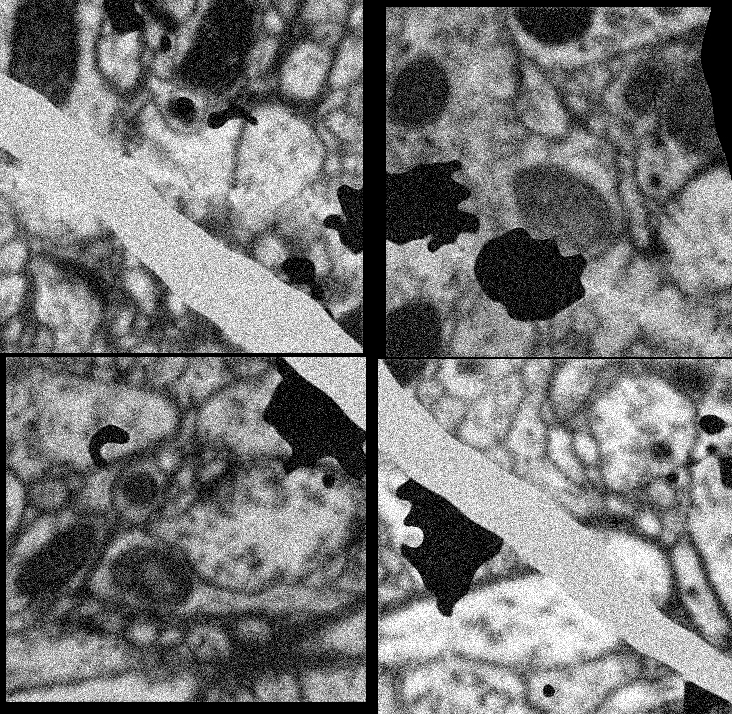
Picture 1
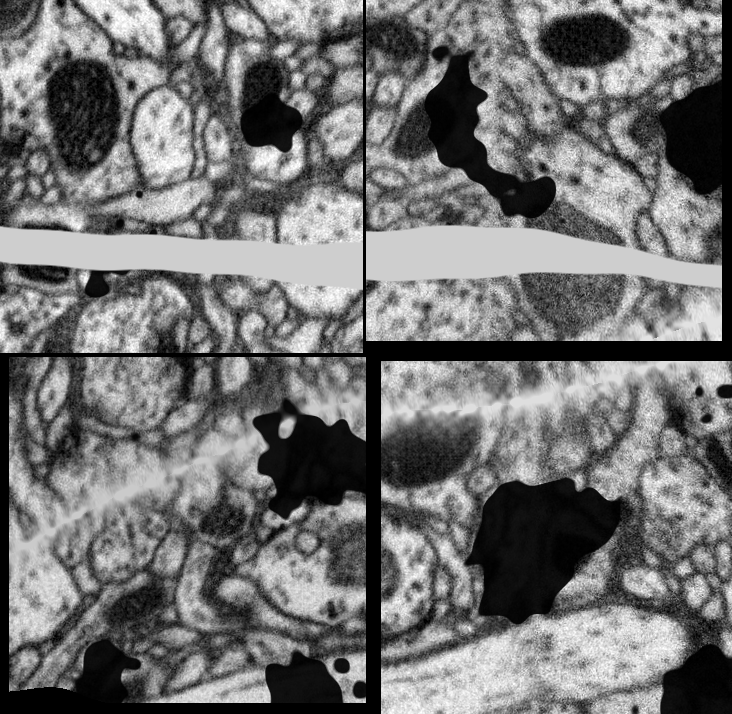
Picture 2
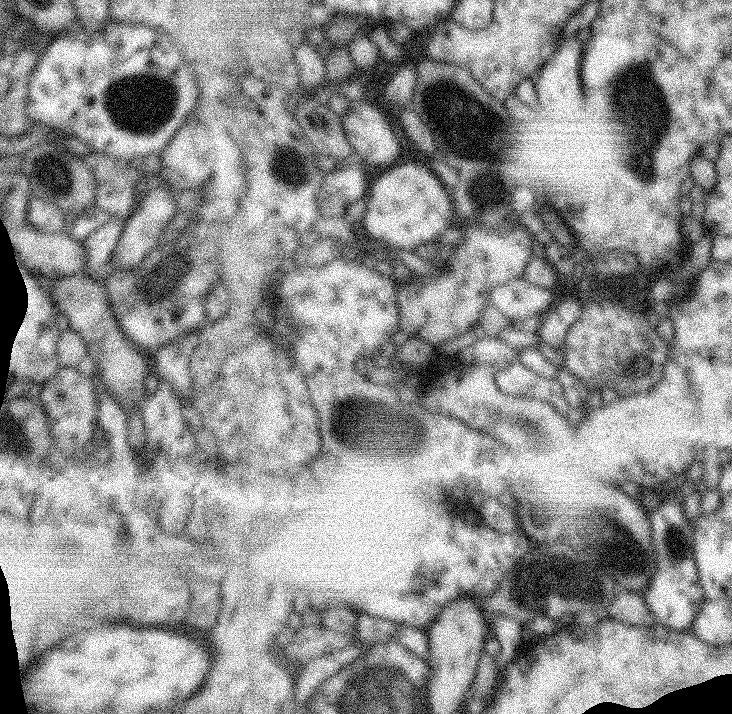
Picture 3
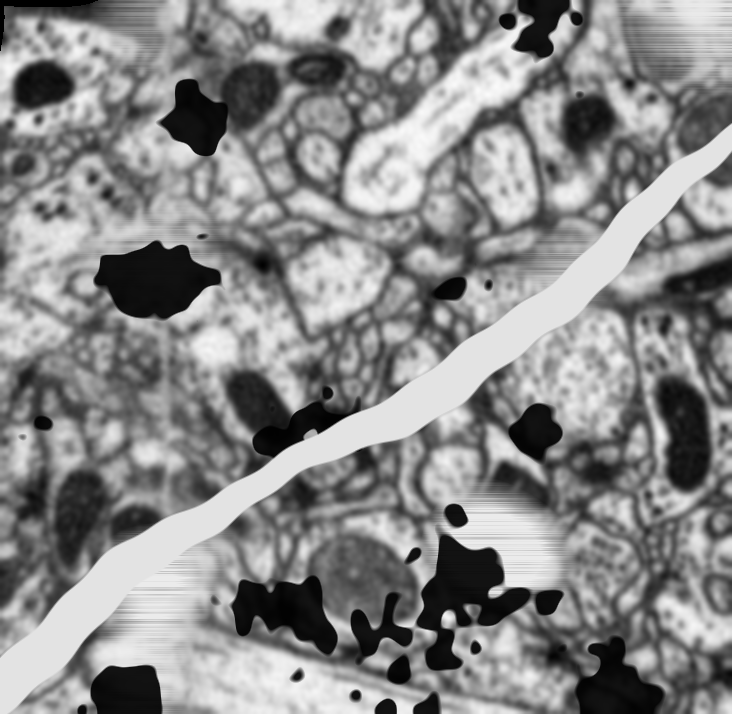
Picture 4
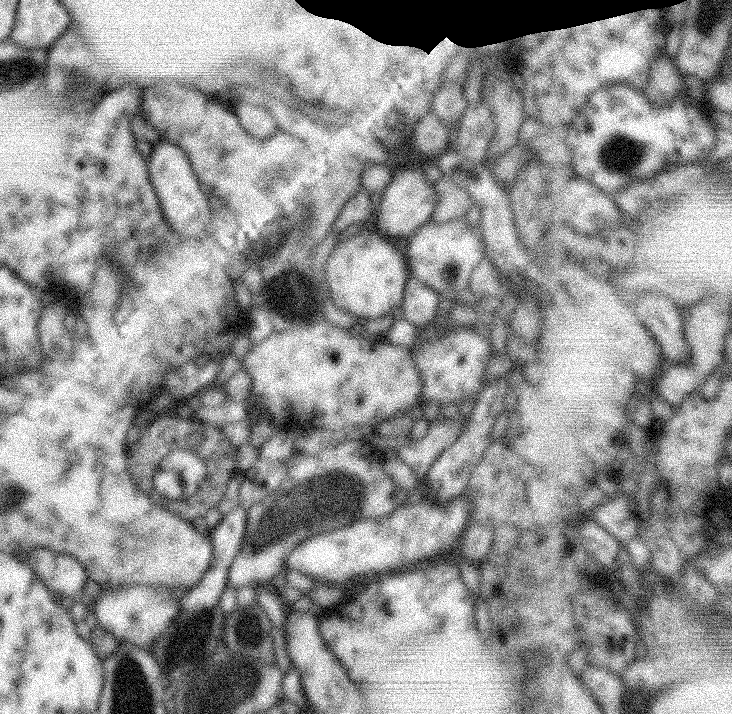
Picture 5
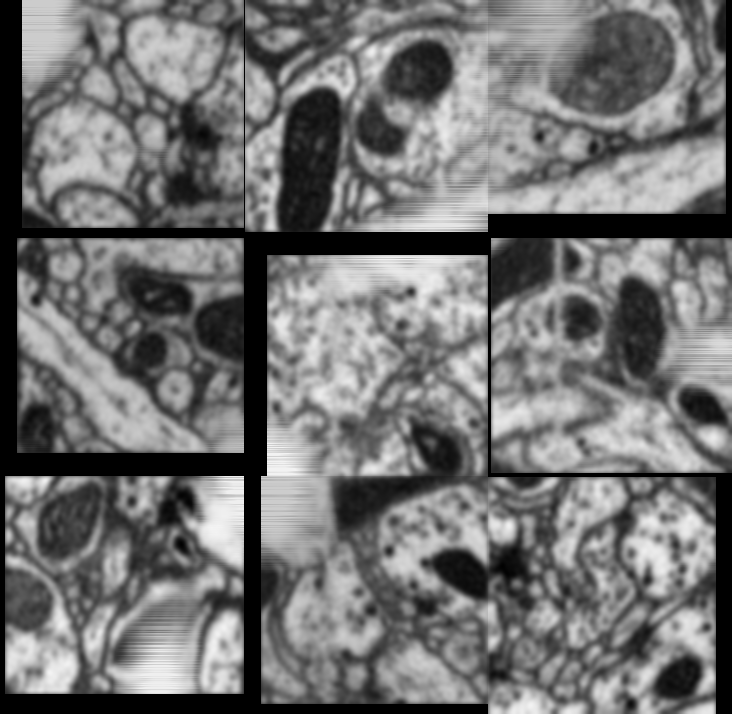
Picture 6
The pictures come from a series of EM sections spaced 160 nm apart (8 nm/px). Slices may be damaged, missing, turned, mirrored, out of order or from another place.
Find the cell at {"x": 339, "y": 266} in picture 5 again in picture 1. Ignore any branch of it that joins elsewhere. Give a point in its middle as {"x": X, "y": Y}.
{"x": 280, "y": 152}

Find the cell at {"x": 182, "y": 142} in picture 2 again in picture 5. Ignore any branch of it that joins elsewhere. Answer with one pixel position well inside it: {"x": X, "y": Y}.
{"x": 187, "y": 210}

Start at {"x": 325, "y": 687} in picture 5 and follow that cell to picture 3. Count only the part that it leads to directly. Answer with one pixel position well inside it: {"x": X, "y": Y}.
{"x": 456, "y": 638}

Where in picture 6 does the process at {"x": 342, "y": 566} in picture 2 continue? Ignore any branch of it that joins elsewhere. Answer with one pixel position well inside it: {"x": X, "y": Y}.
{"x": 627, "y": 65}

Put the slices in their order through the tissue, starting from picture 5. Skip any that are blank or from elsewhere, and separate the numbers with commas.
5, 3, 1, 2, 4, 6

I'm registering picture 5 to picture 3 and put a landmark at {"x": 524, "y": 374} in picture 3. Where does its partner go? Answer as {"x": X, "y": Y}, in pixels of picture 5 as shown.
{"x": 277, "y": 470}

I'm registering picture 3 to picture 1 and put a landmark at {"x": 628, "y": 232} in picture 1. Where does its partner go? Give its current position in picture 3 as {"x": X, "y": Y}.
{"x": 86, "y": 325}

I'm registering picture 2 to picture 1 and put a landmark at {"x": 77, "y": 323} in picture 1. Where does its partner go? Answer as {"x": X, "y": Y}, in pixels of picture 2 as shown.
{"x": 137, "y": 374}

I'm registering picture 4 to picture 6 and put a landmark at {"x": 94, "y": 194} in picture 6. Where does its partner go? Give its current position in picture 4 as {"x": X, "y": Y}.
{"x": 429, "y": 462}

